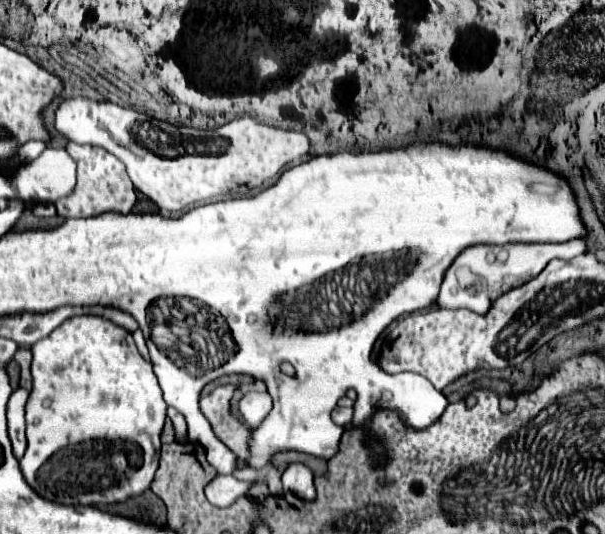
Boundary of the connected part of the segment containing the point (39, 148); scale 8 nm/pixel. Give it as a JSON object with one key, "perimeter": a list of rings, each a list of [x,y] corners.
{"perimeter":[[[28,141],[28,143],[24,143],[18,149],[18,157],[24,163],[24,161],[30,161],[30,159],[36,159],[44,149],[46,149],[46,143],[44,141]]]}

